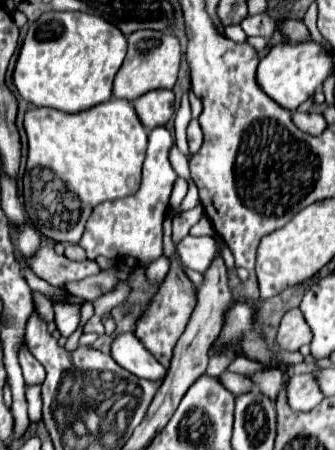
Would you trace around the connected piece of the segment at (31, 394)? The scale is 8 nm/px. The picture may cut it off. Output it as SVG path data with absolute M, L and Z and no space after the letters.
M27 386L25 396L29 402L29 420L39 422L41 420L41 386Z

